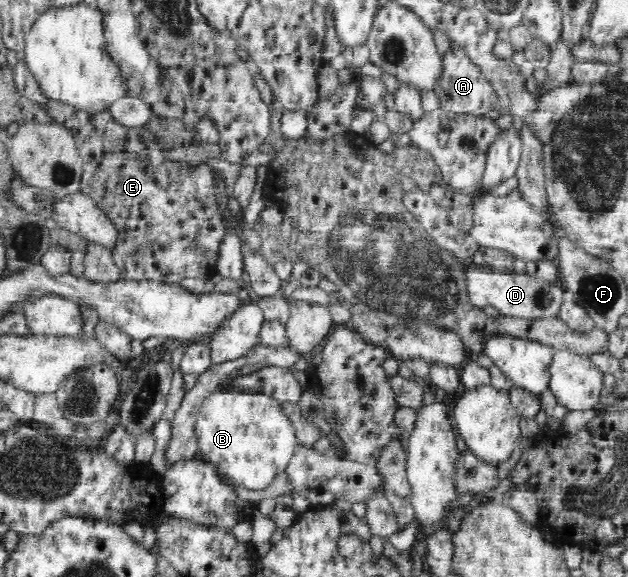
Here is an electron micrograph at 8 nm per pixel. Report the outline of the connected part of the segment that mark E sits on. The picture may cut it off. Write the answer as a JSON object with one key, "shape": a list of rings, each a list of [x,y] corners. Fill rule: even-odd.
{"shape":[[[50,101],[47,104],[45,110],[53,120],[59,125],[65,126],[74,137],[76,141],[80,156],[83,160],[83,174],[81,175],[81,186],[80,192],[84,195],[90,196],[92,201],[96,204],[99,210],[105,215],[105,218],[114,223],[115,230],[117,231],[118,237],[115,246],[110,249],[112,258],[114,259],[115,265],[119,268],[121,278],[126,281],[160,281],[163,283],[175,283],[180,284],[181,280],[185,278],[203,278],[208,279],[217,273],[216,256],[219,250],[220,244],[222,243],[223,237],[225,236],[226,226],[229,226],[228,220],[223,217],[222,208],[217,202],[217,180],[214,176],[214,171],[207,165],[201,164],[200,166],[191,166],[186,161],[172,161],[167,158],[163,153],[162,145],[160,145],[153,134],[148,130],[138,130],[136,128],[128,128],[124,125],[118,125],[114,122],[114,117],[109,111],[99,113],[89,113],[80,109],[76,110],[76,107],[72,107],[68,104],[62,104],[58,101]]]}

